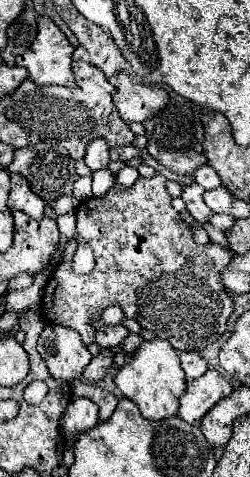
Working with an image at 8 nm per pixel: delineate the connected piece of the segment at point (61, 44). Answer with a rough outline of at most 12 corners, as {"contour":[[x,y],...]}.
{"contour":[[38,16],[30,52],[16,58],[38,86],[72,88],[74,46]]}

